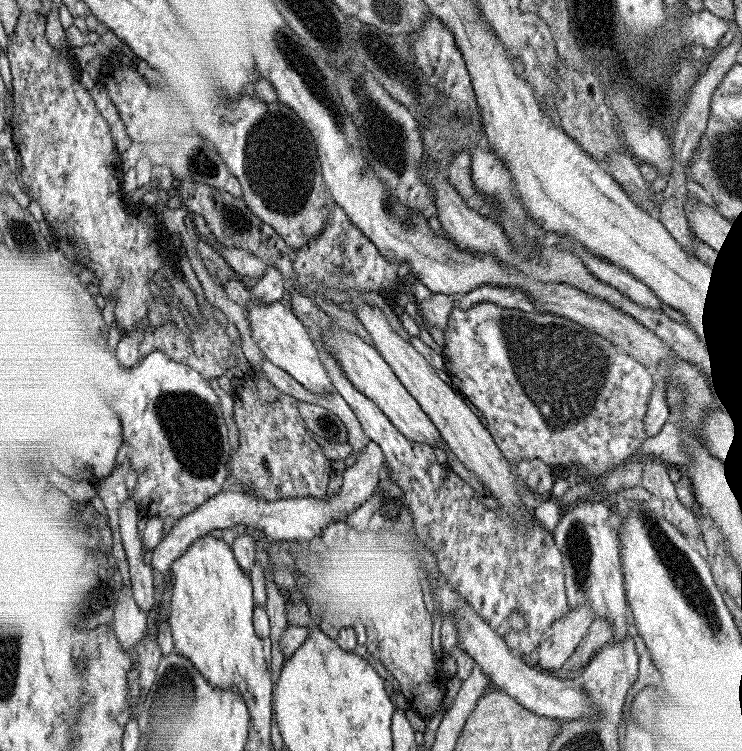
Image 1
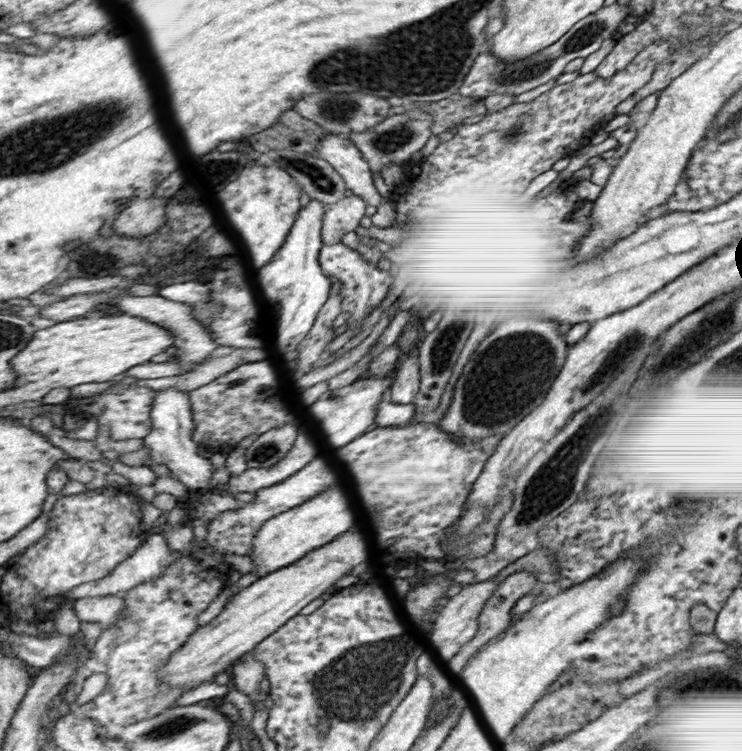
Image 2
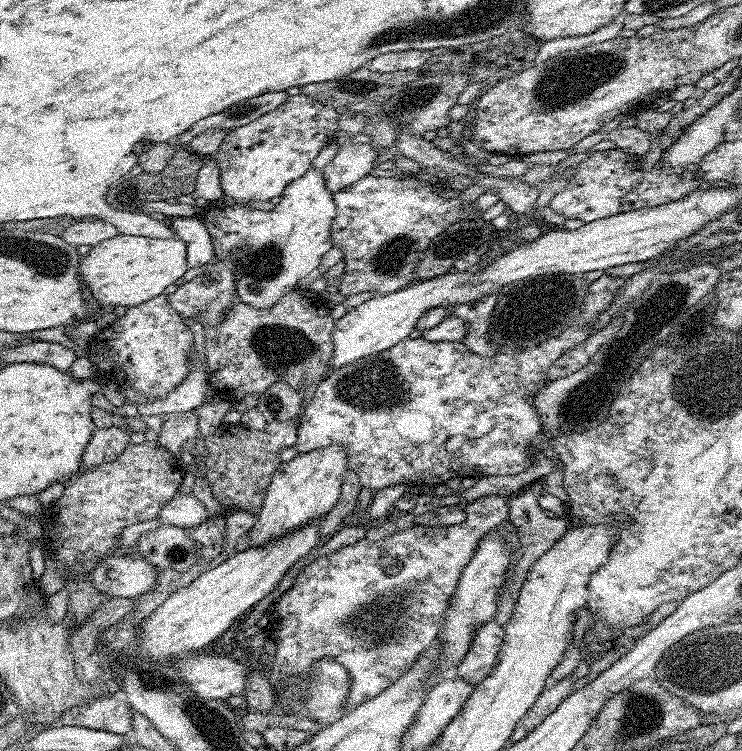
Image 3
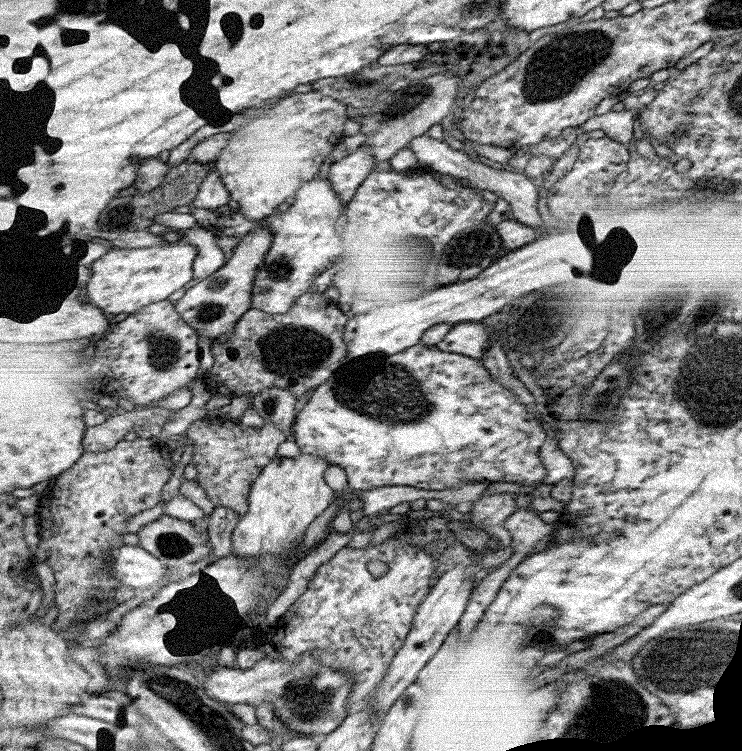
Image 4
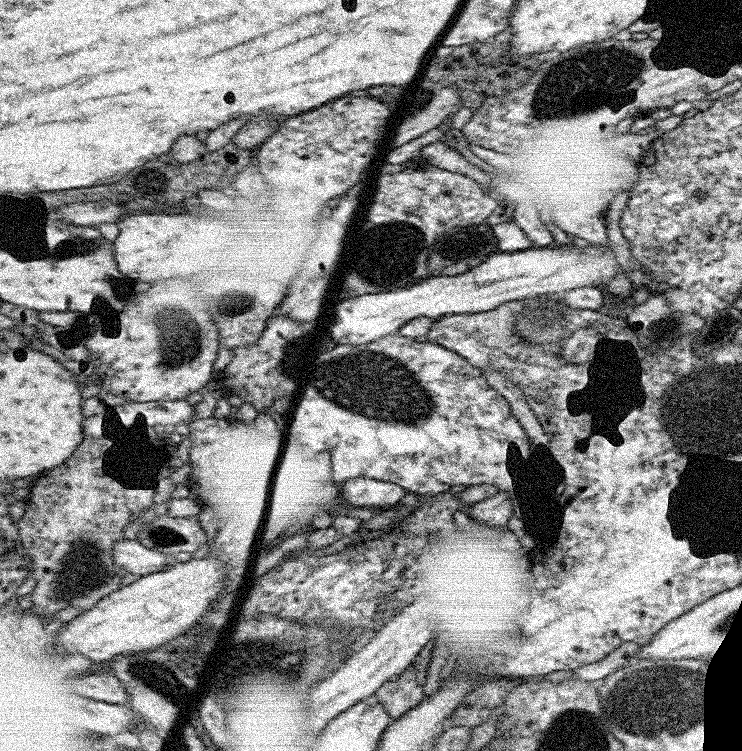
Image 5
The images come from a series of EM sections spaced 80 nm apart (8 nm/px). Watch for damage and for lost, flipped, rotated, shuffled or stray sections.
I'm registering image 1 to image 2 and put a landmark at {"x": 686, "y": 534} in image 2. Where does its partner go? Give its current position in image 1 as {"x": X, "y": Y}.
{"x": 465, "y": 3}

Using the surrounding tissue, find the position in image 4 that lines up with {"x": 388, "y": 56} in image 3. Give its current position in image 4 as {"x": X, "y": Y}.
{"x": 395, "y": 49}

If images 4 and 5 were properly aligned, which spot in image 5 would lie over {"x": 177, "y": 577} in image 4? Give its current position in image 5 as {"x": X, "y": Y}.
{"x": 166, "y": 564}

